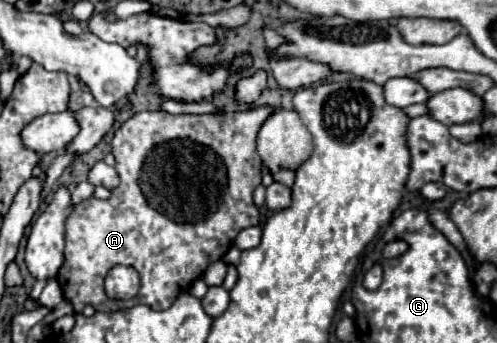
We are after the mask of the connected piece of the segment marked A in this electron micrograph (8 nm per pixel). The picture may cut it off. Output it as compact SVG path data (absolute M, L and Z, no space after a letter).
M273 106L207 116L173 116L157 110L137 112L121 124L111 140L117 160L115 170L121 178L119 188L115 188L107 200L83 200L67 218L65 262L57 280L75 312L81 312L87 304L95 310L109 312L111 300L105 294L103 282L107 272L119 264L135 268L141 278L137 298L127 304L147 304L153 310L165 310L205 272L211 260L219 260L231 248L231 238L235 238L237 232L259 224L259 210L253 204L253 190L261 184L261 158L255 150L255 136L273 112Z

